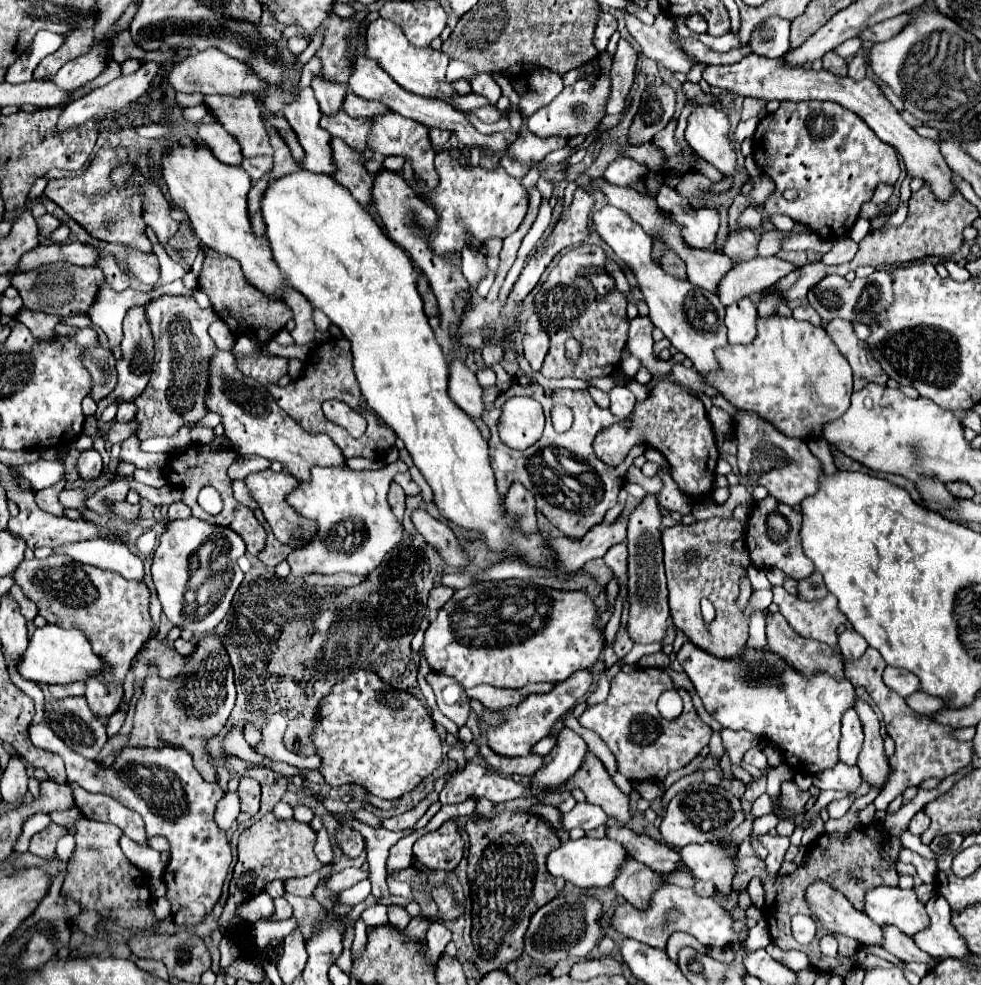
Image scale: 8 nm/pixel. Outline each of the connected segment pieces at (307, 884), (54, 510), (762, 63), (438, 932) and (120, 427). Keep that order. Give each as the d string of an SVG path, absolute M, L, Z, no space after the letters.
M325 871L317 873L317 875L309 875L309 877L303 877L303 879L287 879L285 881L285 889L287 893L291 895L299 895L299 897L313 897L313 891L319 883L319 879L325 877Z
M65 479L57 485L57 487L49 487L49 489L41 489L35 493L35 503L39 509L43 509L45 513L51 513L51 515L57 515L57 517L63 517L65 515L65 509L63 505L57 501L57 493L65 487Z
M747 55L735 65L709 65L703 73L703 79L711 87L719 87L733 95L753 97L753 99L763 99L763 101L809 101L809 99L835 101L851 109L853 113L857 113L875 131L875 135L881 141L895 147L895 151L905 161L907 173L911 177L921 177L923 181L927 181L933 187L933 193L937 195L937 199L947 199L955 191L955 185L951 183L951 169L947 167L943 155L939 153L939 143L917 135L917 131L909 127L899 115L899 111L889 103L881 87L871 79L855 81L847 75L841 77L825 69L815 71L815 69L803 69L803 67L789 67L785 59L767 59L759 55Z
M431 921L429 929L427 929L427 935L425 935L425 941L427 941L427 955L425 955L425 959L433 965L441 957L445 945L451 941L451 931L443 923Z
M135 419L129 421L129 423L113 423L113 427L107 433L107 439L111 443L119 443L119 441L125 441L127 437L131 437L131 435L137 435L137 431L139 431L139 423Z

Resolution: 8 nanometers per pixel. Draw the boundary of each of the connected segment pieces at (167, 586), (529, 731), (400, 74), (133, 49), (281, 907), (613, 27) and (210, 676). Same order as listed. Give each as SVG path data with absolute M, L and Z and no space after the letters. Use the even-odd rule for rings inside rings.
M187 517L187 519L181 519L181 521L171 521L171 523L167 523L167 525L165 525L165 531L163 531L163 535L161 535L159 547L155 549L155 555L153 555L151 573L153 573L153 583L155 583L155 589L157 589L159 601L161 601L161 605L163 605L163 613L167 615L167 619L169 619L173 625L181 627L185 633L191 633L191 635L209 633L209 631L213 631L213 629L221 623L221 619L223 619L223 617L227 615L227 611L229 611L231 599L233 599L233 595L235 595L239 583L243 581L241 569L235 569L235 575L233 575L231 585L227 587L225 595L221 597L221 601L215 605L215 609L213 609L209 615L205 615L203 619L199 619L199 621L195 621L195 623L191 623L189 617L185 617L185 613L183 613L183 609L185 609L185 599L183 599L183 595L185 595L187 583L189 583L189 559L191 559L191 555L193 555L205 541L215 539L215 537L227 539L227 543L229 543L229 559L235 561L235 559L239 559L239 557L245 555L245 543L241 543L241 537L239 537L235 531L231 531L229 527L221 527L221 525L211 525L211 523L207 523L207 521L203 521L203 519L197 519L197 517Z
M583 669L583 671L573 673L569 679L557 683L549 693L527 695L519 705L509 705L509 707L501 707L501 709L485 707L485 713L501 717L497 725L491 725L479 715L479 727L487 737L487 745L501 757L529 757L533 745L539 743L543 737L551 735L553 725L559 719L563 719L581 699L587 697L587 693L591 691L591 685L593 685L593 673Z
M377 19L367 27L367 49L365 49L365 57L377 61L377 65L389 73L389 77L399 83L403 89L415 93L415 95L423 95L423 97L435 97L435 99L453 99L457 103L459 109L477 109L481 105L487 105L487 99L475 93L469 95L457 95L453 93L451 83L445 81L445 67L447 67L447 55L441 51L433 51L431 47L413 47L407 39L405 33L401 31L401 27L397 27L395 23L389 23L387 19Z
M121 31L121 33L117 33L117 35L113 37L111 57L113 57L113 61L117 61L119 65L125 63L127 59L137 59L139 63L147 63L147 61L163 63L163 61L167 61L167 59L173 57L173 51L165 51L165 53L163 53L163 51L149 51L149 53L147 53L147 51L141 51L141 49L133 43L129 31Z
M284 897L275 898L275 921L279 919L287 919L293 915L293 909Z
M601 11L595 25L595 37L593 37L593 45L597 47L597 51L603 51L607 47L607 41L615 31L617 31L617 21L613 19L613 15Z
M209 635L207 639L199 641L197 649L189 655L187 669L173 681L163 681L157 675L157 667L149 665L149 675L143 683L143 693L137 699L135 709L135 725L131 731L131 739L127 745L133 747L181 747L191 753L195 767L203 767L203 779L205 781L217 781L215 779L215 767L209 761L207 755L207 739L215 737L227 723L231 711L235 707L235 683L233 683L233 667L229 663L229 657L217 639L217 635Z

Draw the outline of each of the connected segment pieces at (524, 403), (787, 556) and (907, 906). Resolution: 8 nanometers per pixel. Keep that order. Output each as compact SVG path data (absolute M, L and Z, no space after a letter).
M511 397L505 401L497 429L501 441L511 449L527 449L535 445L545 427L541 405L531 397Z
M765 497L763 501L755 503L749 513L747 539L745 539L753 565L759 569L779 567L791 579L809 577L815 571L815 567L803 555L799 529L801 529L801 513L795 511L793 507L789 507L785 503L777 503L777 499L773 499L773 497Z
M879 885L865 893L865 915L875 923L889 923L899 927L905 935L913 937L929 925L925 905L919 903L911 889Z

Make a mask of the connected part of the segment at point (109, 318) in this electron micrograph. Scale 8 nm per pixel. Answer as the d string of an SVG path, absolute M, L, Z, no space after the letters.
M178 279L148 293L139 293L133 289L125 289L121 293L117 293L117 291L105 287L105 291L101 291L101 295L97 295L97 303L93 303L93 311L89 313L89 319L103 329L103 333L109 339L109 349L113 351L115 347L121 345L121 339L123 339L121 325L123 325L127 309L137 305L137 303L143 305L143 303L159 297L159 295L177 295L178 287L181 287L181 294L192 296L193 292L187 290L181 282L182 280Z

